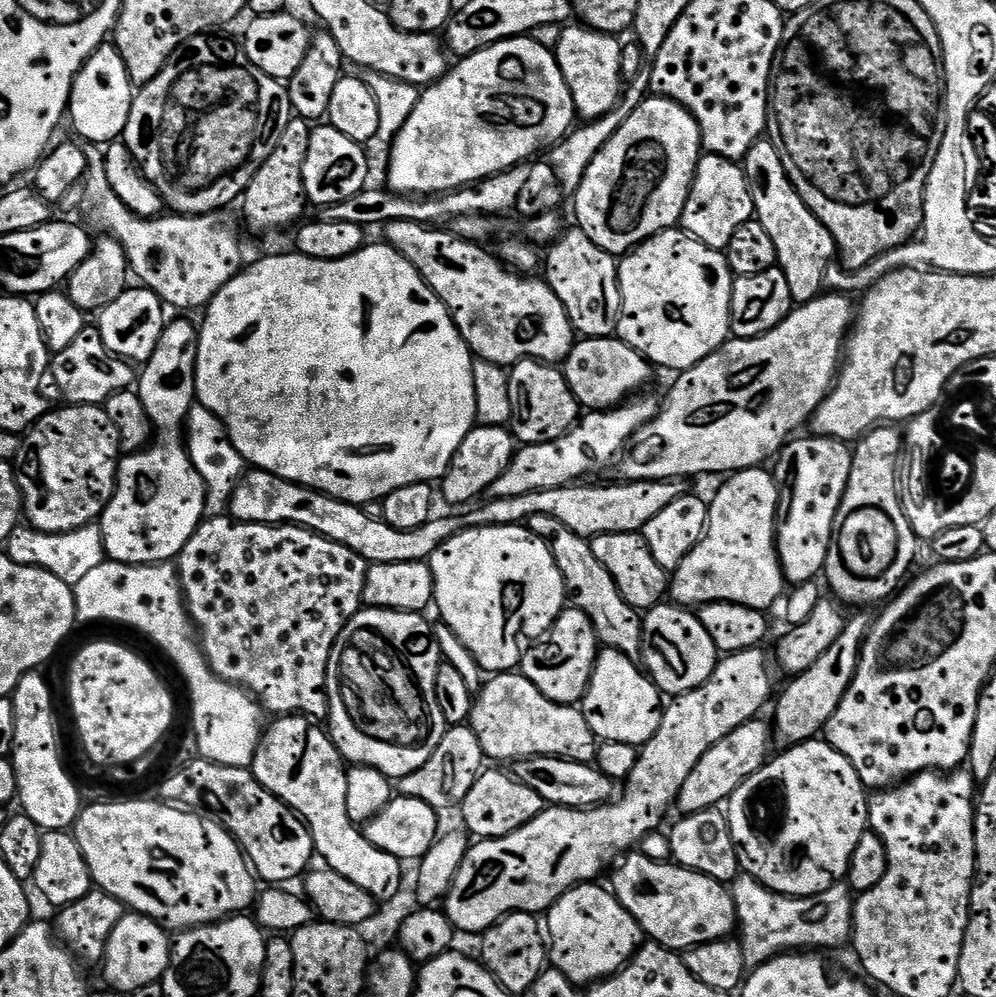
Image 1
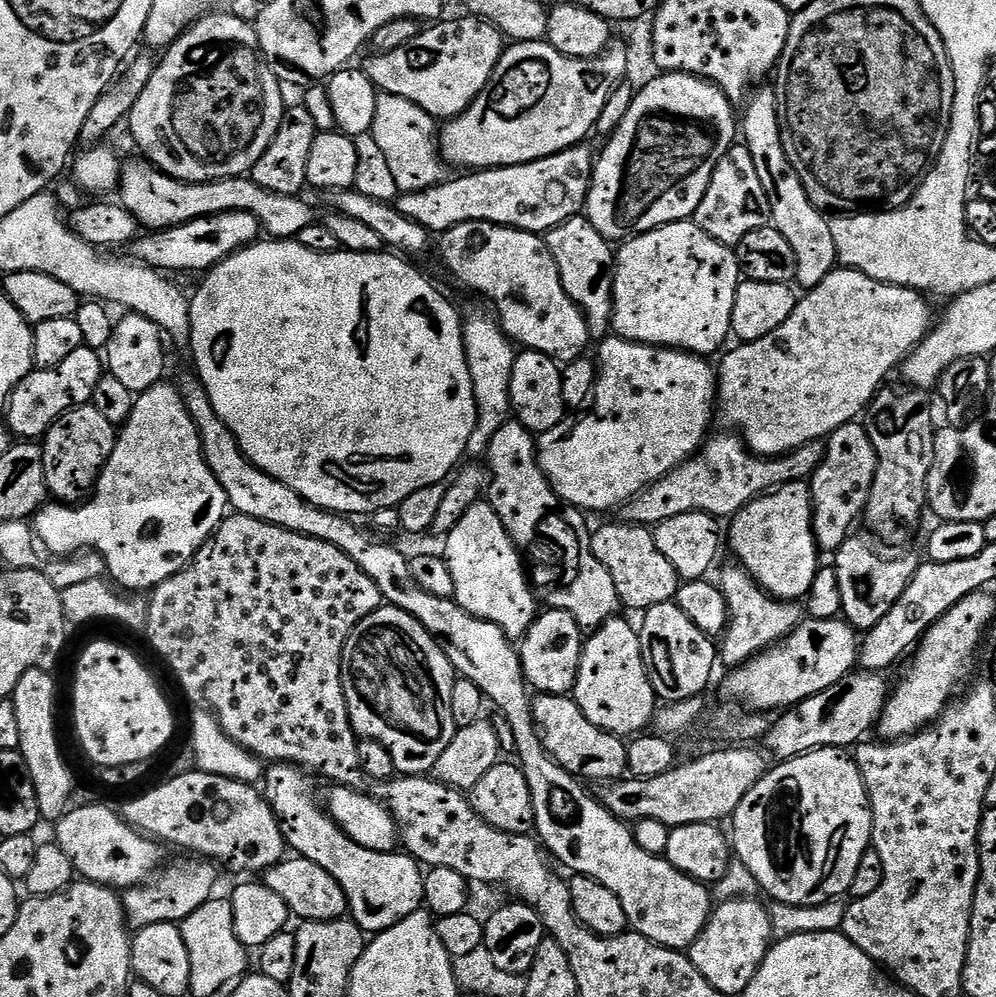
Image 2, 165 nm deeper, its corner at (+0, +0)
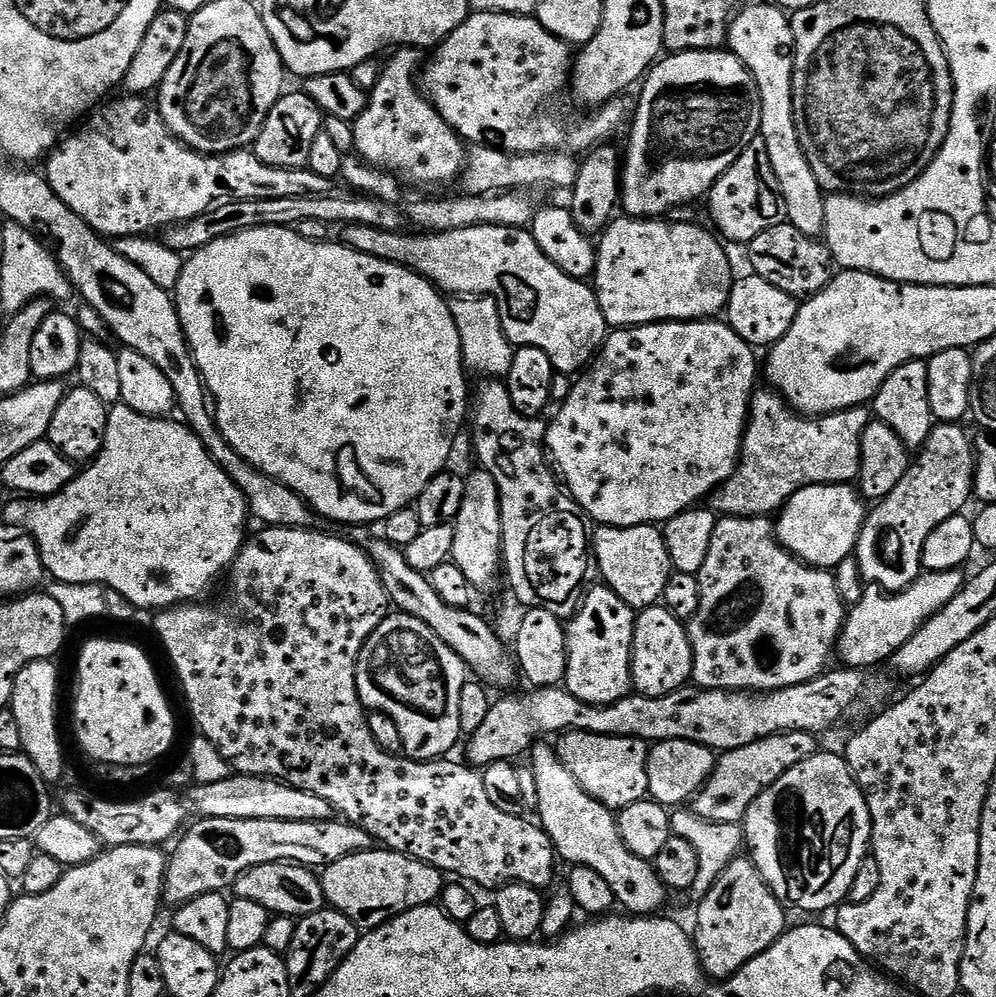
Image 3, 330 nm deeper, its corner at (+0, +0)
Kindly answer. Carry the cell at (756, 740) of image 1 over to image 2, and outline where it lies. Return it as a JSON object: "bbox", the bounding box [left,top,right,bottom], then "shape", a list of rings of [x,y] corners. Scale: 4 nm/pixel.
{"bbox":[763,670,890,762],"shape":[[[860,670],[845,676],[830,686],[830,690],[822,690],[822,694],[814,694],[801,704],[781,711],[769,727],[767,736],[763,737],[763,747],[773,757],[776,755],[775,759],[780,762],[813,752],[816,748],[851,749],[867,737],[864,735],[871,728],[873,731],[880,719],[880,711],[888,701],[890,691],[889,681],[884,681],[884,678],[883,675]]]}

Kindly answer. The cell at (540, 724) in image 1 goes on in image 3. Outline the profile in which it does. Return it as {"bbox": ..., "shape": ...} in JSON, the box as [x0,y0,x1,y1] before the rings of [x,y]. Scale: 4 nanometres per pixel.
{"bbox":[555,731,649,810],"shape":[[[570,731],[563,733],[559,740],[560,744],[555,745],[557,756],[590,798],[619,810],[648,796],[646,766],[649,741]]]}

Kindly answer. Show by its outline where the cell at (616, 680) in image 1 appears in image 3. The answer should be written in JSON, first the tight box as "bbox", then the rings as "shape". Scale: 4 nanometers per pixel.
{"bbox":[566,586,637,704],"shape":[[[607,586],[589,587],[575,616],[567,621],[566,690],[587,704],[617,704],[633,691],[632,639],[637,613]]]}

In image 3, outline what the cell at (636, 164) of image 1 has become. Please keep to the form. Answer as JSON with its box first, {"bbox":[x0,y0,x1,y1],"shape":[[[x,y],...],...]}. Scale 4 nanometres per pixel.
{"bbox":[619,50,760,218],"shape":[[[717,50],[715,52],[677,52],[675,54],[668,54],[663,57],[659,62],[652,65],[646,79],[643,81],[642,87],[639,89],[640,92],[640,105],[634,108],[634,115],[630,120],[630,128],[632,124],[632,133],[628,136],[628,153],[623,153],[622,156],[622,167],[620,170],[620,198],[619,203],[622,205],[629,217],[632,218],[660,218],[665,214],[663,212],[672,212],[675,208],[680,208],[683,204],[688,204],[691,200],[696,200],[699,198],[707,197],[708,193],[712,190],[712,185],[716,183],[716,180],[724,173],[726,170],[730,170],[730,166],[734,166],[734,162],[742,154],[742,150],[746,150],[746,146],[750,146],[752,141],[757,139],[760,134],[760,95],[758,94],[758,86],[754,82],[754,78],[750,74],[750,70],[745,64],[737,58],[737,56],[730,50]]]}

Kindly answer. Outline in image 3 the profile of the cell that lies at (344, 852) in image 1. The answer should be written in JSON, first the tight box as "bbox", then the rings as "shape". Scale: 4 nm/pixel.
{"bbox":[320,850,446,930],"shape":[[[369,850],[342,858],[323,869],[320,885],[325,901],[336,911],[346,914],[361,930],[380,928],[395,916],[401,916],[423,904],[436,904],[446,885],[437,868],[418,862],[409,856],[387,850]]]}

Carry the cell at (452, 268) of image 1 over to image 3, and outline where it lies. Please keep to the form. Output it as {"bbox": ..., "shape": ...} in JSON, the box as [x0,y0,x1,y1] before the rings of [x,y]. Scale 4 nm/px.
{"bbox":[46,94,333,238],"shape":[[[128,94],[123,98],[125,100],[116,100],[113,104],[108,104],[109,102],[101,103],[75,131],[68,134],[73,134],[73,136],[65,135],[61,139],[60,143],[52,149],[46,160],[46,165],[48,164],[46,179],[49,186],[54,190],[54,194],[58,194],[58,198],[62,198],[62,202],[66,202],[66,206],[70,206],[70,210],[74,210],[74,214],[78,214],[93,230],[99,232],[105,238],[147,236],[155,233],[155,228],[157,230],[163,230],[172,227],[173,224],[181,224],[184,220],[198,218],[198,214],[206,214],[206,210],[210,210],[218,204],[228,204],[231,200],[245,200],[246,198],[306,198],[307,196],[333,195],[333,181],[322,178],[322,174],[314,174],[308,168],[275,168],[274,166],[266,166],[266,162],[259,160],[256,157],[255,151],[252,150],[221,152],[219,154],[196,152],[193,148],[188,148],[183,142],[172,135],[172,131],[164,125],[164,119],[160,117],[159,111],[153,105],[151,108],[144,101],[147,99],[141,98],[136,94]]]}

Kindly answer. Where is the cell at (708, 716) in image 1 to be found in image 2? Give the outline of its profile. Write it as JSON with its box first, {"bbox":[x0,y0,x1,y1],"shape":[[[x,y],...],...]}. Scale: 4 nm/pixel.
{"bbox":[724,618,858,714],"shape":[[[804,618],[785,640],[779,640],[777,644],[760,652],[753,660],[741,664],[739,668],[731,669],[724,680],[724,692],[728,696],[733,696],[740,703],[737,705],[741,709],[772,714],[777,710],[793,708],[794,705],[801,704],[803,700],[814,694],[822,694],[822,690],[830,690],[830,686],[834,686],[849,675],[857,664],[858,633],[856,629],[848,625],[847,620],[843,618],[834,620]]]}

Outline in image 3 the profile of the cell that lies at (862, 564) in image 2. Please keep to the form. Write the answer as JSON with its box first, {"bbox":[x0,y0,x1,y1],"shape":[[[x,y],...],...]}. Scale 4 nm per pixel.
{"bbox":[854,423,976,594],"shape":[[[937,423],[932,433],[928,435],[924,447],[919,449],[917,456],[920,457],[917,460],[915,457],[914,463],[902,478],[902,482],[898,482],[898,486],[890,490],[888,497],[873,507],[876,508],[873,512],[871,509],[865,515],[854,553],[865,585],[877,584],[889,594],[901,592],[903,588],[910,587],[922,574],[922,546],[926,546],[926,538],[930,538],[932,531],[942,526],[946,518],[961,515],[965,511],[964,503],[968,499],[970,501],[973,499],[976,467],[974,440],[971,440],[960,427],[959,423]]]}

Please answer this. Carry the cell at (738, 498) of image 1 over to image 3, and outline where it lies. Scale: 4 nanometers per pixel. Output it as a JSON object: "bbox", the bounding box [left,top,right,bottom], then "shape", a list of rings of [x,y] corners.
{"bbox":[774,484,865,570],"shape":[[[815,484],[798,490],[784,503],[774,531],[781,546],[797,560],[814,568],[835,570],[838,562],[855,553],[865,515],[865,501],[852,484]]]}

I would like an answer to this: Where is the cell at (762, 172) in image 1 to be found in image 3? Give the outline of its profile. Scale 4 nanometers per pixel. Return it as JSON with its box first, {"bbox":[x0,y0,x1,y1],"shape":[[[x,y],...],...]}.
{"bbox":[726,3,826,238],"shape":[[[775,3],[772,4],[752,4],[749,8],[747,6],[741,7],[728,25],[726,44],[730,51],[748,67],[754,82],[758,86],[758,94],[760,95],[759,139],[764,141],[770,158],[770,166],[774,170],[774,178],[778,178],[778,186],[784,199],[784,215],[787,223],[793,224],[798,230],[802,230],[802,234],[820,238],[824,235],[824,223],[826,222],[826,206],[824,205],[826,193],[821,188],[818,178],[814,178],[814,170],[810,166],[810,162],[806,162],[806,154],[800,145],[798,130],[794,122],[792,72],[796,69],[794,59],[796,39],[792,33],[792,21],[789,13]]]}

